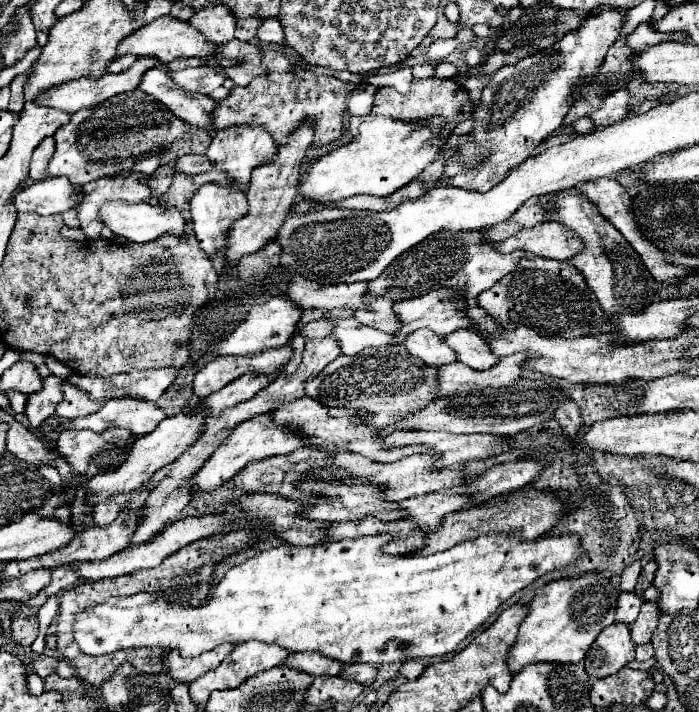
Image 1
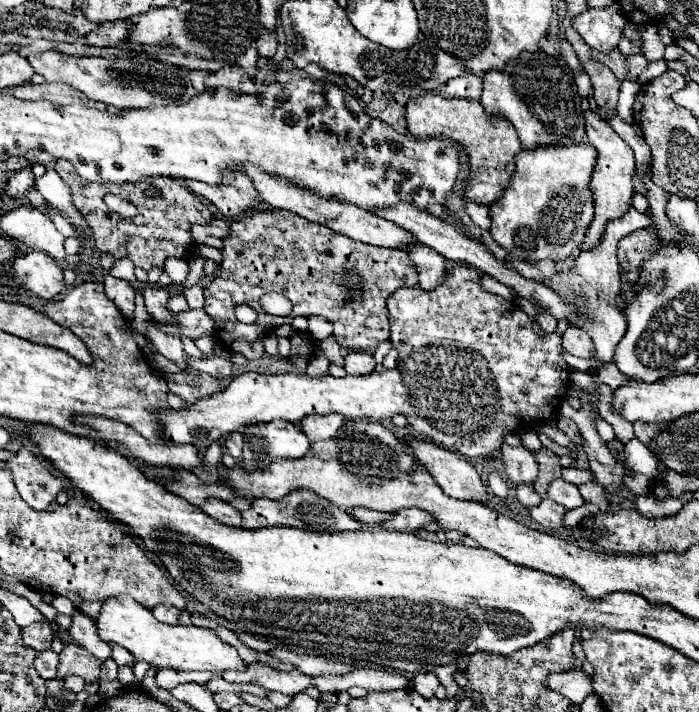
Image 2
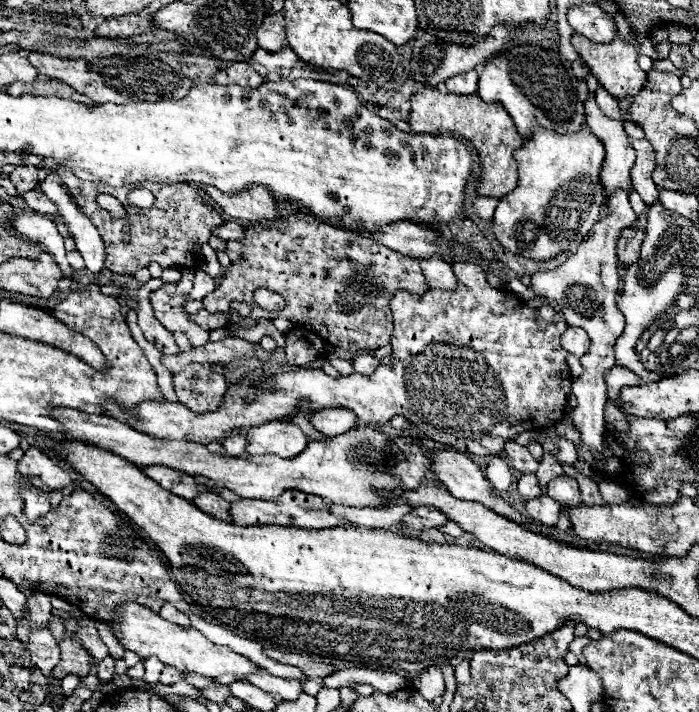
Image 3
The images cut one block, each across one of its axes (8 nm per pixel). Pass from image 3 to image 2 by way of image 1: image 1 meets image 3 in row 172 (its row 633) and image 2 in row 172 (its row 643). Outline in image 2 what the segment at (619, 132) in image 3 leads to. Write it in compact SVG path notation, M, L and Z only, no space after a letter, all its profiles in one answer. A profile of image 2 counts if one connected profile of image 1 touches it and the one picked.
M588 110L584 118L586 118L588 142L592 146L598 146L598 166L594 168L594 182L590 182L590 190L594 190L594 222L588 228L586 240L580 244L580 250L590 250L600 240L600 234L606 228L606 222L620 218L626 206L630 206L632 194L634 194L632 172L636 170L636 164L634 164L632 148L626 142L622 142L622 138L612 130L612 126L606 120L598 118L598 114L592 110Z

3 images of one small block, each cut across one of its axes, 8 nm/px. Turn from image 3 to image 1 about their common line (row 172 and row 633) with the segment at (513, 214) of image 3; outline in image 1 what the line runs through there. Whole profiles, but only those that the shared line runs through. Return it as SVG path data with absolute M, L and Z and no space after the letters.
M588 572L578 578L562 578L546 584L540 594L528 604L528 614L520 624L516 642L508 652L508 668L518 674L526 664L552 662L576 664L598 638L602 628L616 622L618 590L608 578L598 572Z

